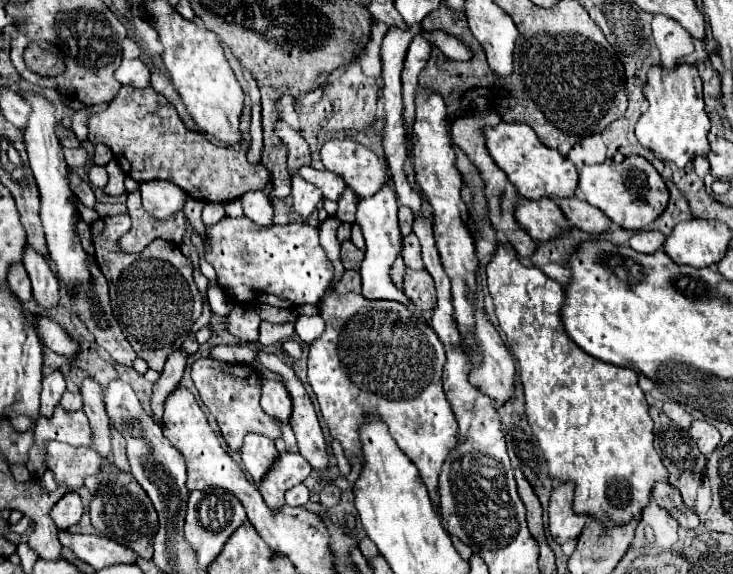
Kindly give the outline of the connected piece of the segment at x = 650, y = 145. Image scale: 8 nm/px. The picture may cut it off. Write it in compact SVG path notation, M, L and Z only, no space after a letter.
M680 65L672 71L654 67L652 73L648 73L648 83L644 89L650 107L642 113L636 125L640 145L654 151L658 159L674 163L678 169L684 169L696 157L708 157L710 145L706 135L710 131L710 119L704 111L702 79L698 69L694 65Z

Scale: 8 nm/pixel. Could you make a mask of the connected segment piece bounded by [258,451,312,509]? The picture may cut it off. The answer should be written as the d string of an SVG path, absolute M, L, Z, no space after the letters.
M280 453L258 487L268 507L280 509L284 505L284 493L302 483L310 475L310 471L312 467L300 453Z

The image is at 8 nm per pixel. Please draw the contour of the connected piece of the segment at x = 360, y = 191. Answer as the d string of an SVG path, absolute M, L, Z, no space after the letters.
M350 139L326 141L322 145L320 159L324 167L338 173L346 187L350 187L358 197L374 195L386 179L386 167L376 153Z

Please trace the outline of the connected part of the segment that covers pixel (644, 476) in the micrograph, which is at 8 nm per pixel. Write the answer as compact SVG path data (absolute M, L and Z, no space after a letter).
M498 245L494 259L486 267L486 275L496 305L498 325L506 333L506 345L520 365L526 417L544 453L548 475L562 483L574 483L574 511L594 517L606 529L628 525L632 519L640 521L644 507L652 501L654 483L666 481L668 471L654 449L654 421L650 419L644 393L638 387L638 373L608 365L584 353L566 335L560 323L560 307L564 303L564 289L560 283L546 277L538 267L520 263L510 245Z

